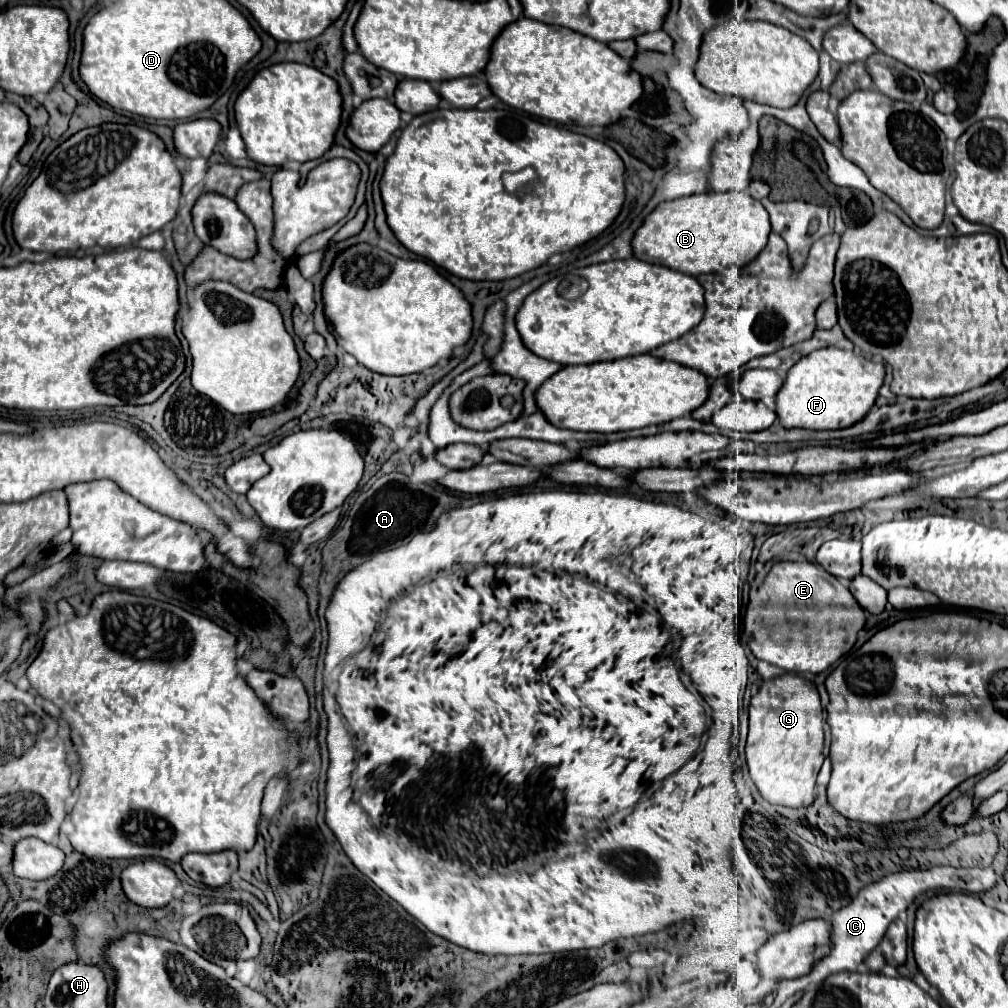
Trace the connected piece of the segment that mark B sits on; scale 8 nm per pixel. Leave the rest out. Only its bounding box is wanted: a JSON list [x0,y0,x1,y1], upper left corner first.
[633,192,769,276]

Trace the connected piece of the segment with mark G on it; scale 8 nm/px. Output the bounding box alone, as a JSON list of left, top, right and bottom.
[747,674,823,808]

